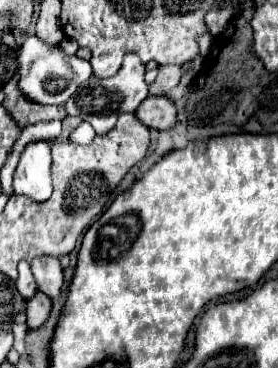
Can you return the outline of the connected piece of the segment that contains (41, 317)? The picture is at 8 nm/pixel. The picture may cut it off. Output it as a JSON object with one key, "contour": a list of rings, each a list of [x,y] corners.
{"contour":[[[37,292],[29,302],[27,302],[27,324],[29,328],[41,328],[47,318],[51,314],[51,300],[43,294],[43,292]]]}

